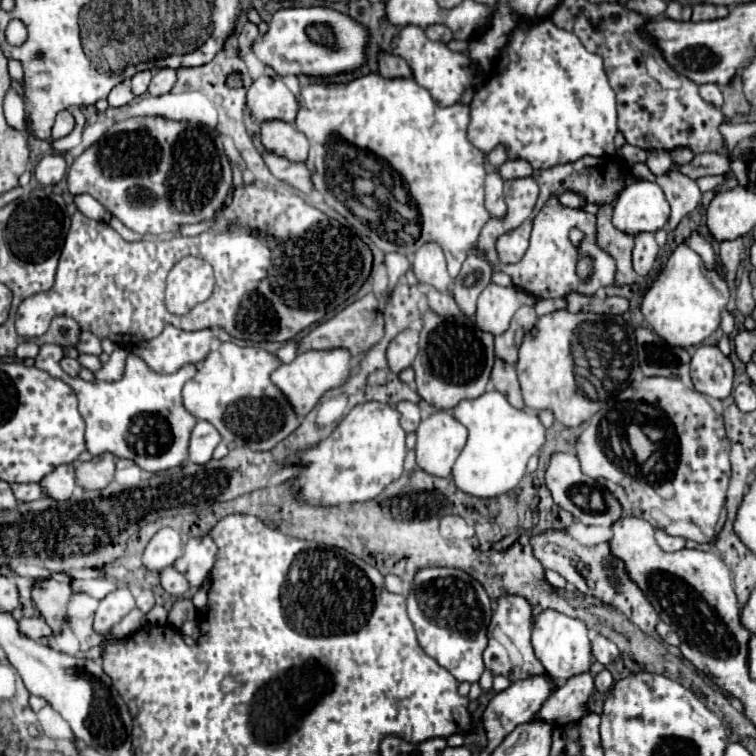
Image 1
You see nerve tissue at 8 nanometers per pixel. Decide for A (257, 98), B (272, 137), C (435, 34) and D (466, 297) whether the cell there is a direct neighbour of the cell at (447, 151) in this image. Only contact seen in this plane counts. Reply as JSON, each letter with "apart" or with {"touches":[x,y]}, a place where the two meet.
{"A":{"touches":[298,106]},"B":{"touches":[305,136]},"C":"apart","D":{"touches":[462,264]}}

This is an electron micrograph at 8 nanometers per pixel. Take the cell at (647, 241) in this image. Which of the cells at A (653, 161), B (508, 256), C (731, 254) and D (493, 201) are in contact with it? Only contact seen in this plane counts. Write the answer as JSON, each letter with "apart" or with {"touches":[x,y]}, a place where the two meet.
{"A":"apart","B":"apart","C":"apart","D":"apart"}

